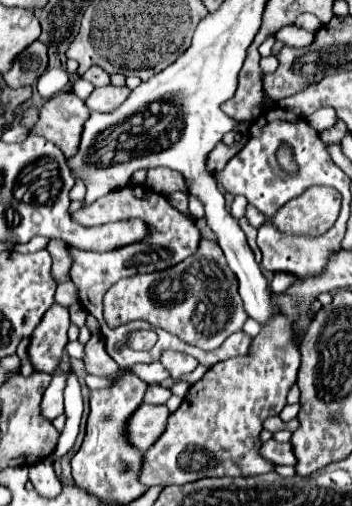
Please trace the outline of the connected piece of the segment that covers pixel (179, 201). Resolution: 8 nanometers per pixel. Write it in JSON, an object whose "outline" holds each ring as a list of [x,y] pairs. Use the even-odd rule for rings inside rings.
{"outline":[[[175,191],[175,193],[169,193],[169,195],[165,195],[165,197],[167,197],[167,201],[169,201],[175,209],[179,209],[181,213],[185,213],[189,219],[195,221],[195,217],[189,213],[189,197],[187,197],[185,191]]]}

